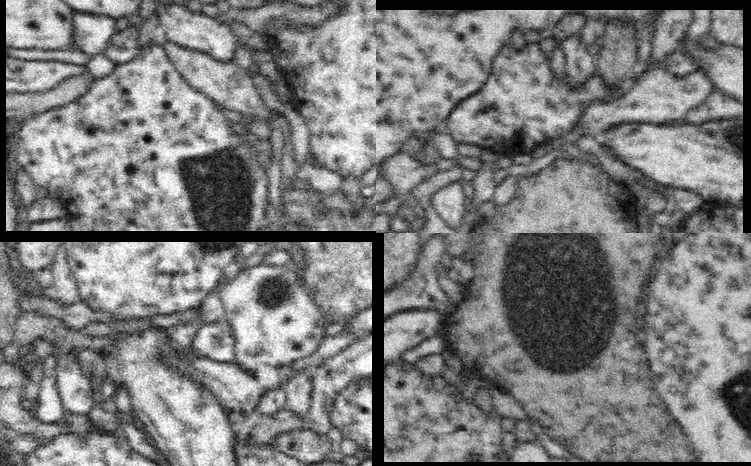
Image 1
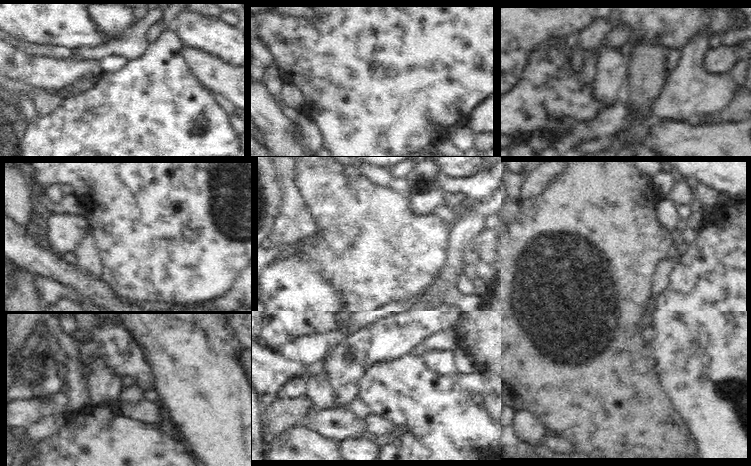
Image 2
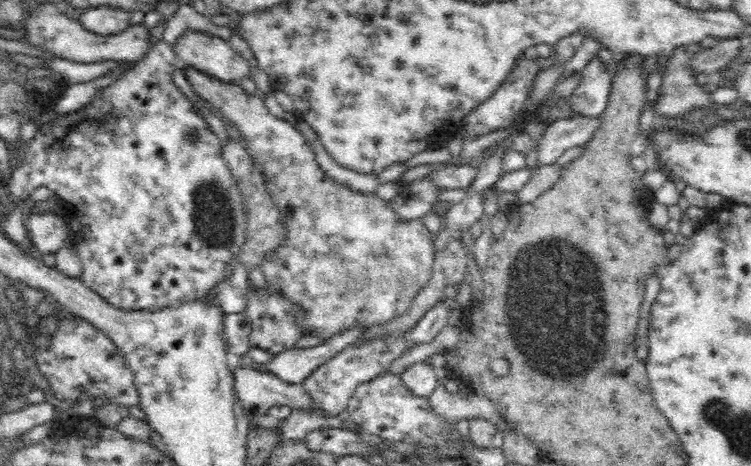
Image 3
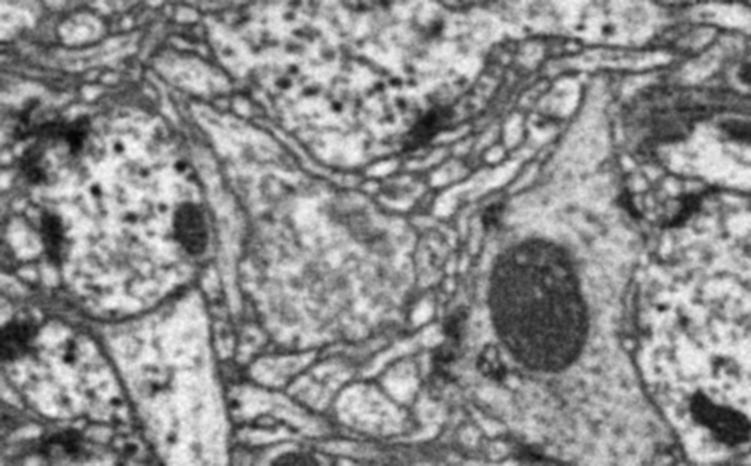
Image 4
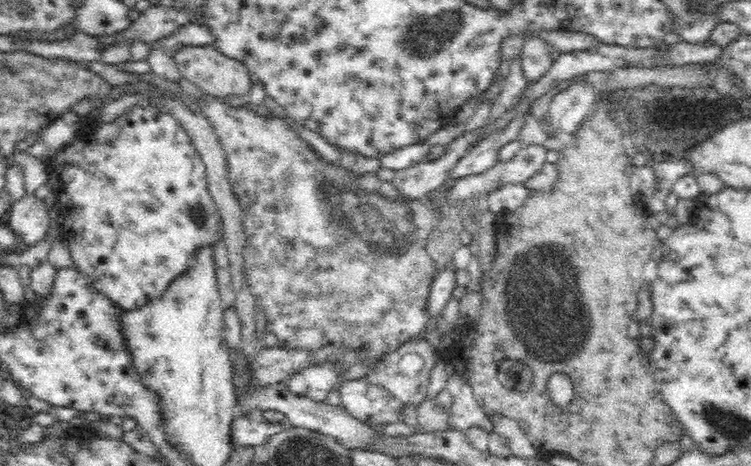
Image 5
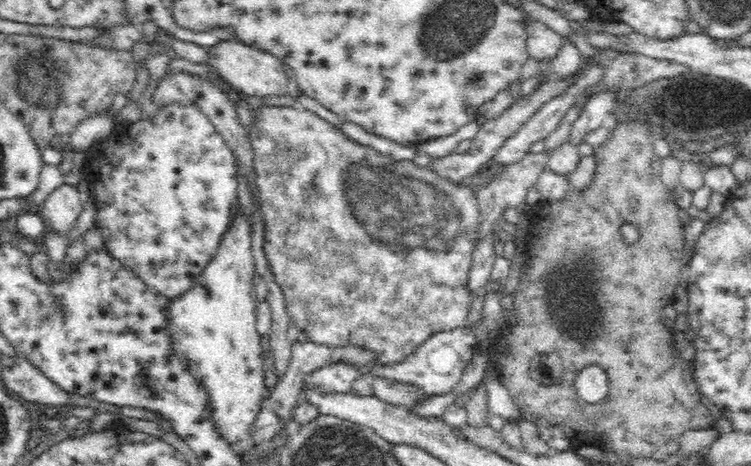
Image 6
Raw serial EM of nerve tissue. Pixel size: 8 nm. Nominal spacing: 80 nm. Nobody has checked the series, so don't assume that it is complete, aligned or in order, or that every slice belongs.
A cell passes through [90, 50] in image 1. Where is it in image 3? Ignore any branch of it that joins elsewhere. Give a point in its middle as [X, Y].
[105, 22]

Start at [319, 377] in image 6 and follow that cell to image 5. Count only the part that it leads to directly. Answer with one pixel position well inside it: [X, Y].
[317, 380]

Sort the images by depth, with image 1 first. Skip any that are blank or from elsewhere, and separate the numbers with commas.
1, 2, 3, 4, 5, 6

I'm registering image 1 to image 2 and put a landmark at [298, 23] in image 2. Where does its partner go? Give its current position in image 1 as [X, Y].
[287, 21]

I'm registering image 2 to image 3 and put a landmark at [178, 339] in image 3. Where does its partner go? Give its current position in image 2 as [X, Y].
[198, 328]

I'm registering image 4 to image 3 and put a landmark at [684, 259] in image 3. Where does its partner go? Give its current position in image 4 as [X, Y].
[664, 249]

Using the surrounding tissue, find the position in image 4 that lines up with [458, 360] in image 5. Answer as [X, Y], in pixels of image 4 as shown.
[450, 365]

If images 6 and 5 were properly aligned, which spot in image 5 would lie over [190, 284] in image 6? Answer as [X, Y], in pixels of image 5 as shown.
[158, 292]

